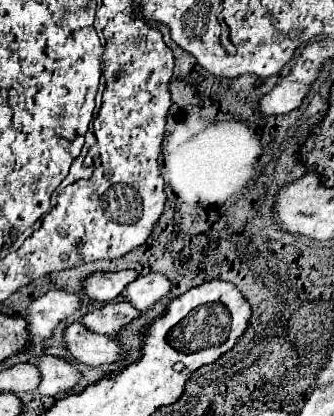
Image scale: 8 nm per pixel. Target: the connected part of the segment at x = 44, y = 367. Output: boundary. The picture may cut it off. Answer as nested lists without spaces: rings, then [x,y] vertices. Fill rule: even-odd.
[[[53,355],[37,357],[33,365],[39,371],[39,387],[37,387],[39,395],[57,395],[69,391],[79,379],[77,369],[69,361]]]

